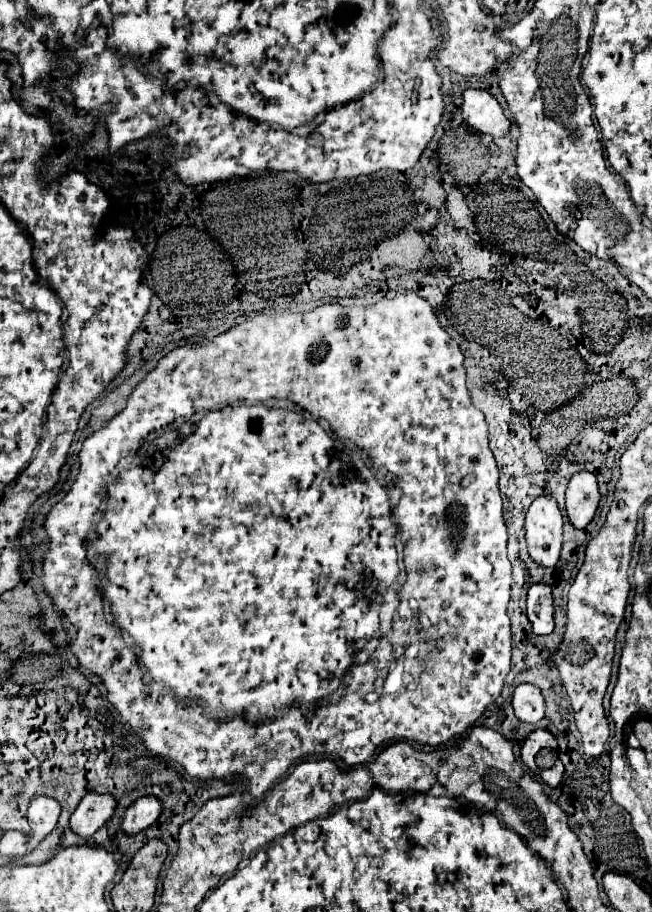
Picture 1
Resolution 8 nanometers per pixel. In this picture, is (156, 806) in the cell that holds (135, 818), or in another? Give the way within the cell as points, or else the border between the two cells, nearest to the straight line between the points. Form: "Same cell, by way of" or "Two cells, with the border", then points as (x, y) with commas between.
Same cell, by way of (143, 814)

